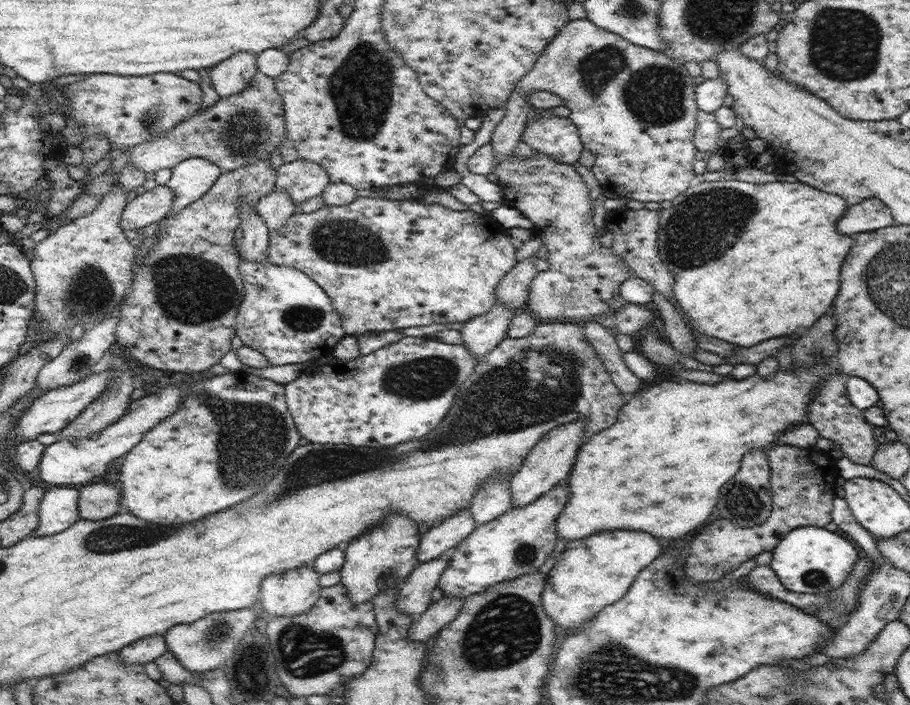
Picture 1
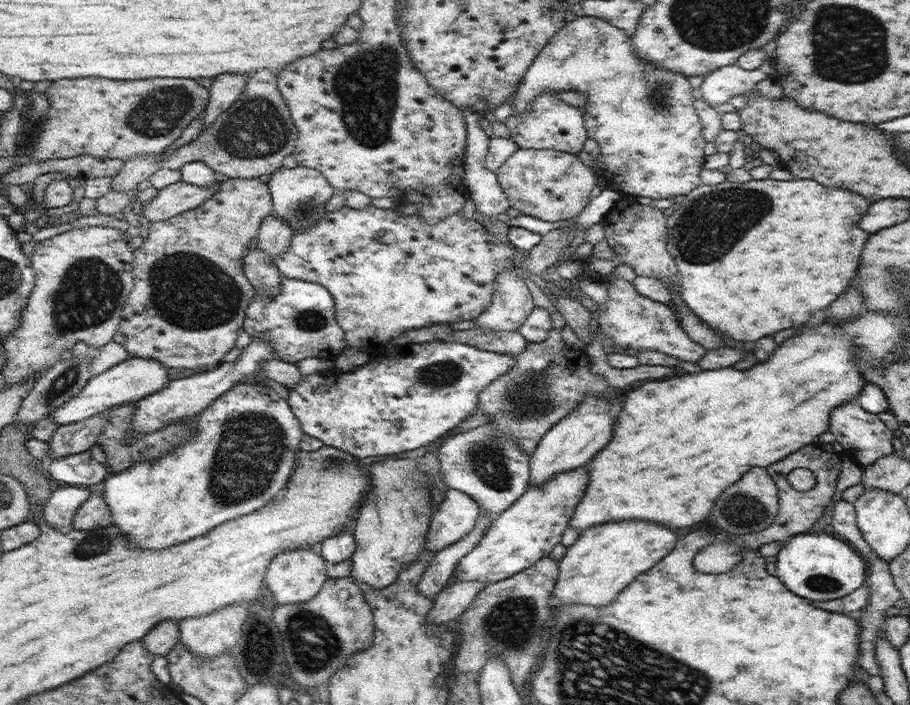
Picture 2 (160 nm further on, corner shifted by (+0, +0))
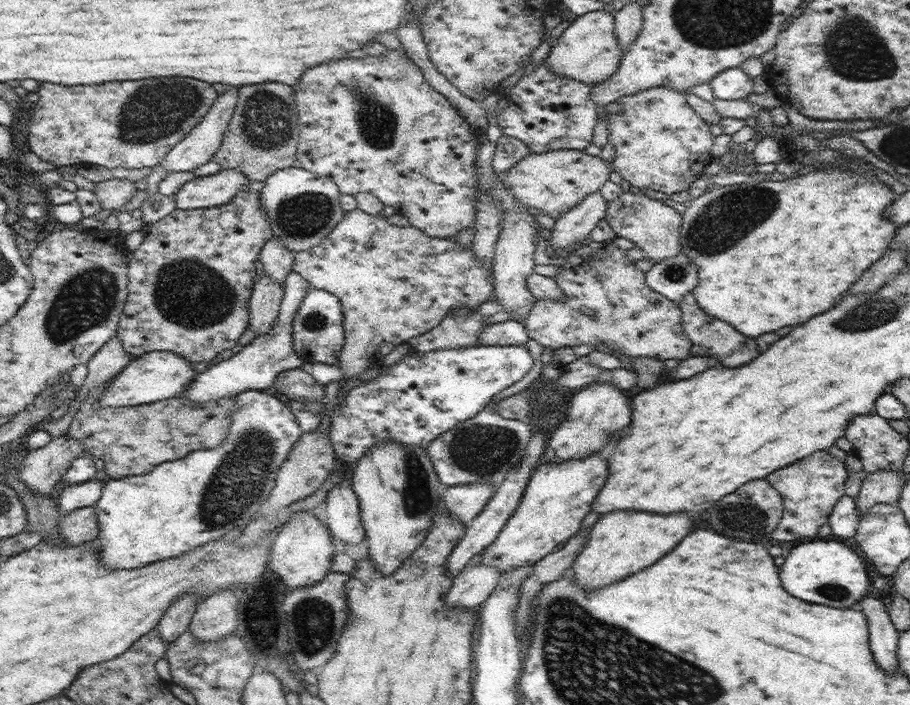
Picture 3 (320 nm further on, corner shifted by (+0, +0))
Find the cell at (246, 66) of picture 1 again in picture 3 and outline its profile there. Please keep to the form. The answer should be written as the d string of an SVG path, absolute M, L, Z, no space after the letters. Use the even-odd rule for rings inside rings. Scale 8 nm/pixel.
M230 86L227 92L220 94L208 114L192 131L182 139L170 152L161 160L161 164L167 173L170 172L190 172L205 162L212 161L213 154L222 146L224 133L232 121L232 114L237 105L238 88Z

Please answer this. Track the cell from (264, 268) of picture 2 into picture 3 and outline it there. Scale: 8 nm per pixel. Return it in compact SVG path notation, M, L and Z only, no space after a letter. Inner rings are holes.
M257 274L249 300L249 326L256 337L272 331L278 318L283 287L267 274Z

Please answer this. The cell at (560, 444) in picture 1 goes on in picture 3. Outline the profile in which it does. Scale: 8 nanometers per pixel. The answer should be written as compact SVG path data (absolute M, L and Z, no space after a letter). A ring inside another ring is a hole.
M611 382L592 383L574 391L567 418L556 430L550 432L549 443L542 460L545 463L564 462L584 458L602 450L616 433L630 424L632 404L630 393Z

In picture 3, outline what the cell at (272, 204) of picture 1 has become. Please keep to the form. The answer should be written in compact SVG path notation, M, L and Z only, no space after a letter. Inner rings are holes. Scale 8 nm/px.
M273 236L262 247L259 260L266 274L284 287L287 276L293 271L294 257L295 253Z

